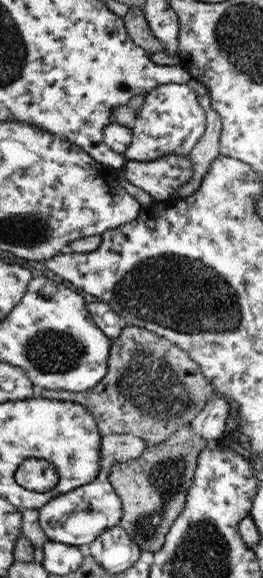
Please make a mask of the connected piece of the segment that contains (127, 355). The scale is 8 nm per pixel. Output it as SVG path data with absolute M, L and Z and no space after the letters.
M127 325L125 329L120 333L116 338L112 338L111 353L108 357L108 373L104 377L104 380L97 384L95 388L87 390L84 392L69 392L61 390L47 390L43 392L43 396L52 400L59 401L69 401L72 399L75 403L86 406L92 416L96 418L97 424L99 425L100 433L104 436L109 435L121 435L125 434L134 434L135 437L141 438L144 441L145 446L154 446L160 444L162 441L168 439L177 429L188 425L188 422L195 420L197 416L203 411L205 404L208 403L209 398L214 395L216 391L216 386L214 386L209 379L205 378L204 372L201 369L200 365L197 365L196 361L193 361L190 357L190 354L181 349L180 346L175 345L172 341L169 341L166 337L163 337L161 334L153 333L148 329L143 329L141 326Z

